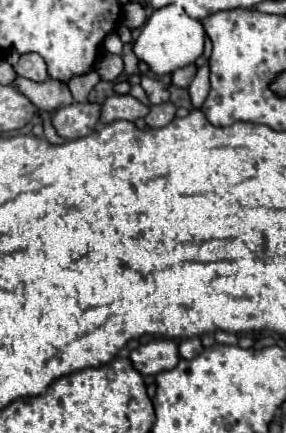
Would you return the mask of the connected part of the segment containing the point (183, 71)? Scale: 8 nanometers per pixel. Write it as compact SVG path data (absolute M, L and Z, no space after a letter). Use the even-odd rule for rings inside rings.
M189 64L189 66L183 66L183 68L175 70L175 72L173 72L173 84L175 84L177 88L187 88L187 86L191 84L195 72L197 72L197 66L195 66L195 64Z

